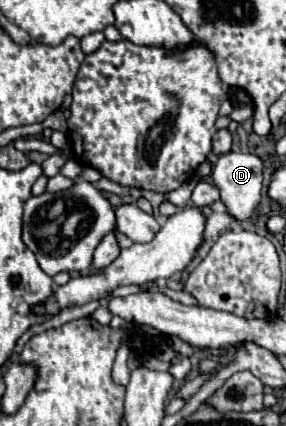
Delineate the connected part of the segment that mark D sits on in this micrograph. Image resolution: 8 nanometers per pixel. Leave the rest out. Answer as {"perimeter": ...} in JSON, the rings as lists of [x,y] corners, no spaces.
{"perimeter":[[[225,153],[219,157],[219,161],[213,167],[213,181],[219,189],[221,201],[225,203],[227,213],[237,219],[249,219],[255,215],[257,205],[261,201],[261,189],[263,189],[263,159],[251,153]]]}

